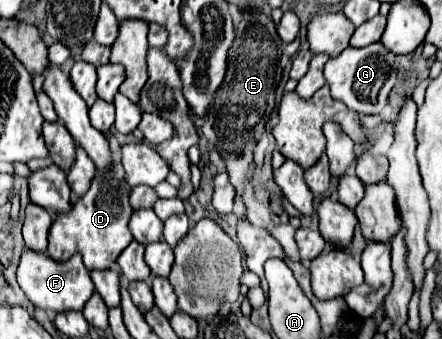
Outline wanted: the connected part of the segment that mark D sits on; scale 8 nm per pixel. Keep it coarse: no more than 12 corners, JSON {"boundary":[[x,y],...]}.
{"boundary":[[120,162],[56,216],[48,256],[108,270],[132,242]]}

